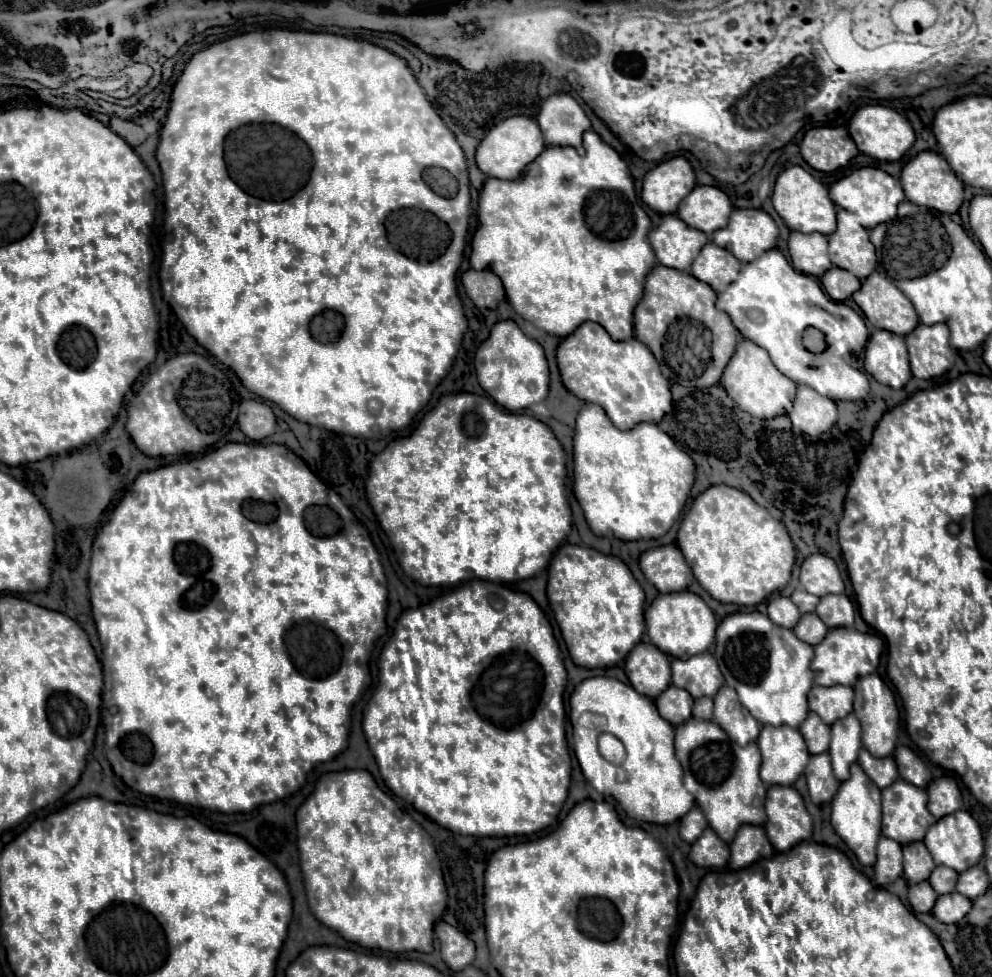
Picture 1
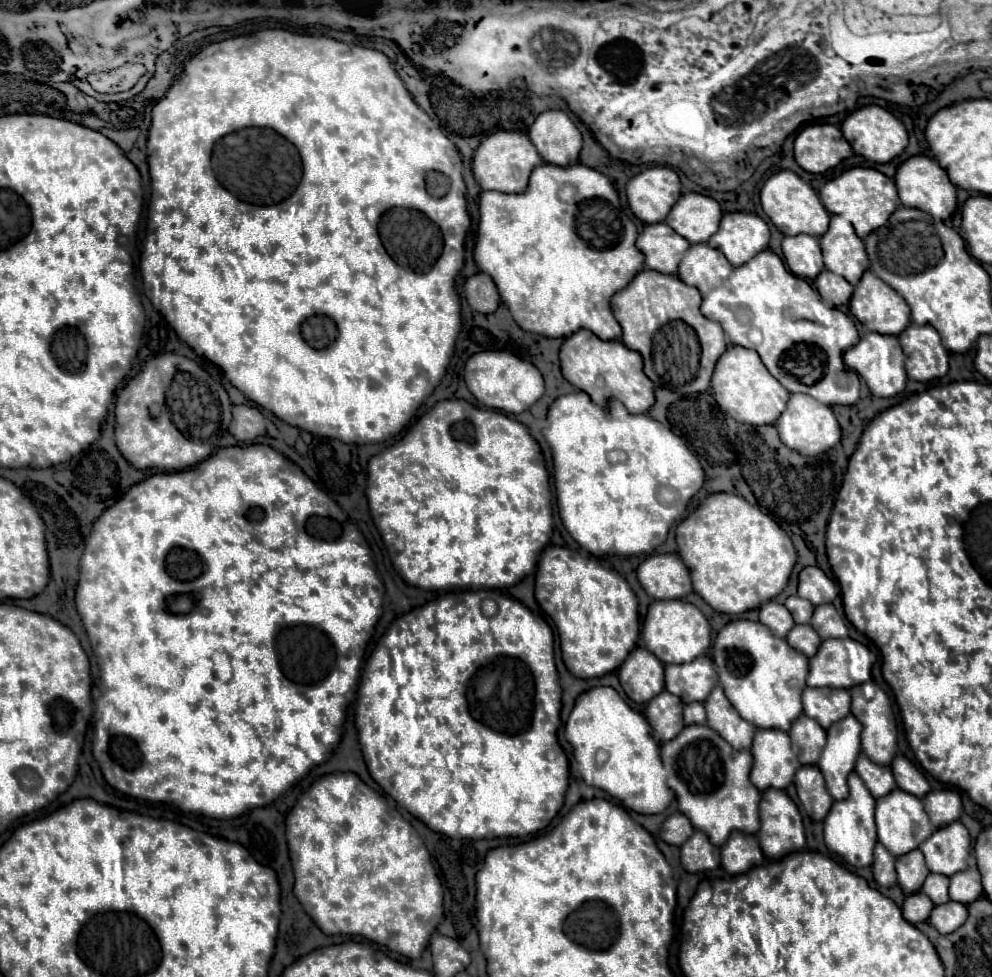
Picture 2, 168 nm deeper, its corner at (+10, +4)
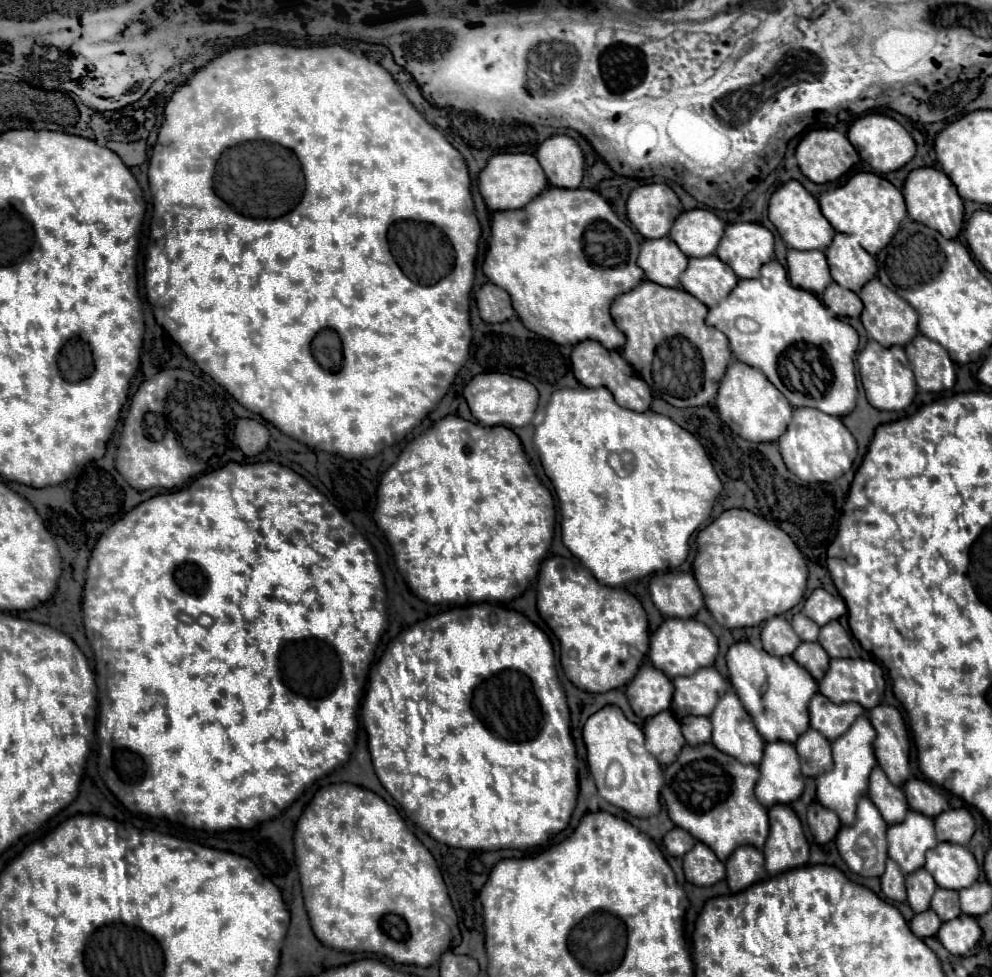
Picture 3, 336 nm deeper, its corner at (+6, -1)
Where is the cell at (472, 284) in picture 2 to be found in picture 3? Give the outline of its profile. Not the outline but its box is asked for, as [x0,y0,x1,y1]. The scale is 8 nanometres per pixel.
[477,283,515,323]

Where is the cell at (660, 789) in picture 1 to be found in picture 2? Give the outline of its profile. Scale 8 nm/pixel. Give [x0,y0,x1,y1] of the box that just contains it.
[565,686,675,814]

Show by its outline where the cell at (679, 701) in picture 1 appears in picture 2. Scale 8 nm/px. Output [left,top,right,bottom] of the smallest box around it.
[645,690,683,742]

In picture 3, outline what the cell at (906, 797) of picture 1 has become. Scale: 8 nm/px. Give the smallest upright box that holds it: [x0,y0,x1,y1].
[887,811,937,875]

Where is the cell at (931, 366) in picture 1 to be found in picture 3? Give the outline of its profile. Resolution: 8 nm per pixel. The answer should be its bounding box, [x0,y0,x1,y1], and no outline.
[905,335,955,393]

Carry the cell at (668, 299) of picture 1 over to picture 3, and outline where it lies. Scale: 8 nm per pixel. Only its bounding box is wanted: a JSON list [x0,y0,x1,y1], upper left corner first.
[611,281,731,407]

